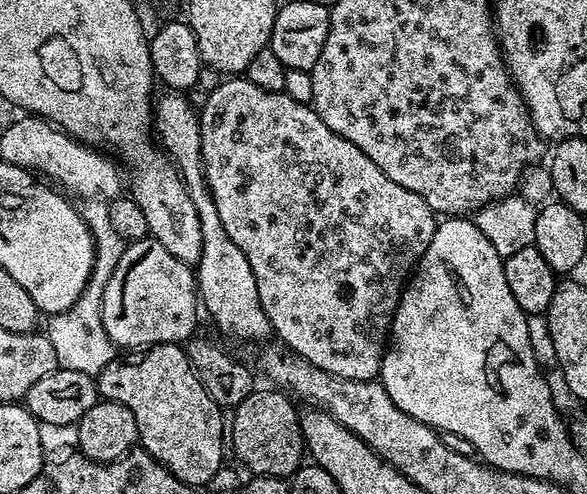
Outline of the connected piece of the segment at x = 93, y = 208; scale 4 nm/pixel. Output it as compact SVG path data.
M88 200L83 203L82 213L92 232L92 241L96 244L96 259L92 265L92 274L88 277L82 296L70 308L61 314L53 314L47 319L46 333L50 344L54 344L54 356L57 367L61 370L86 372L93 376L100 373L114 357L114 347L110 336L106 336L106 328L102 324L102 292L106 288L106 280L114 272L118 260L125 248L124 239L110 228L108 202L104 200Z

